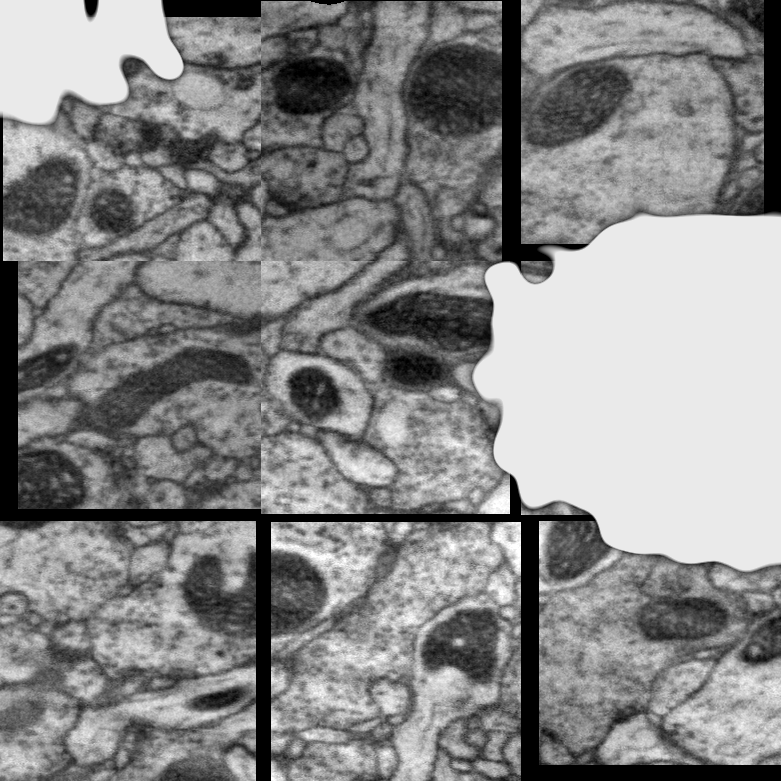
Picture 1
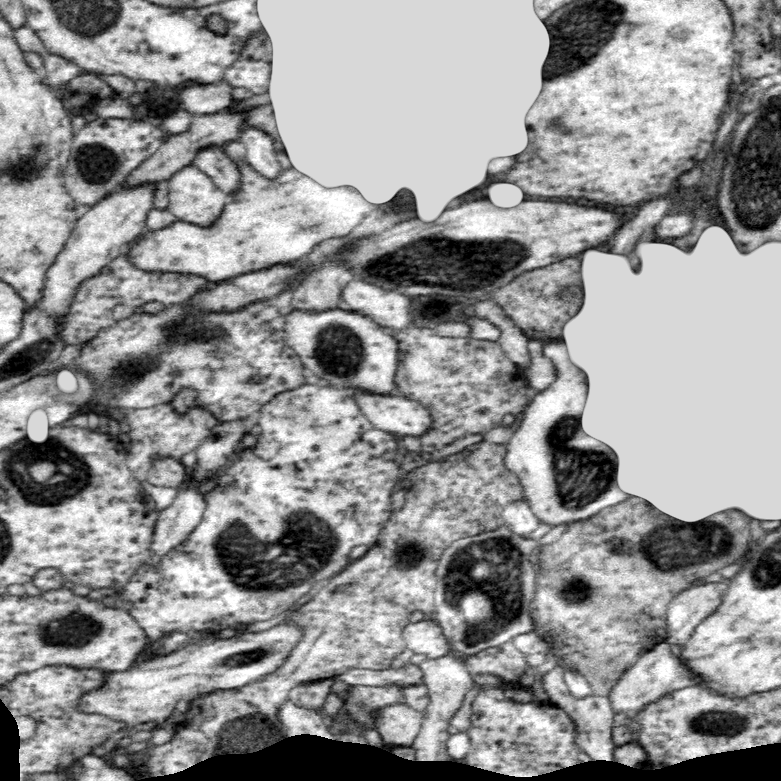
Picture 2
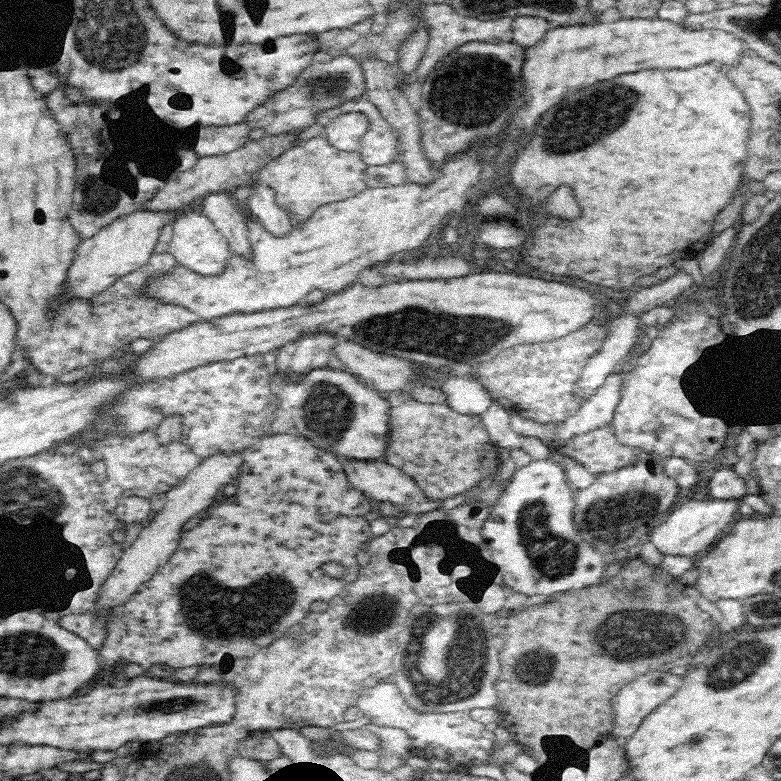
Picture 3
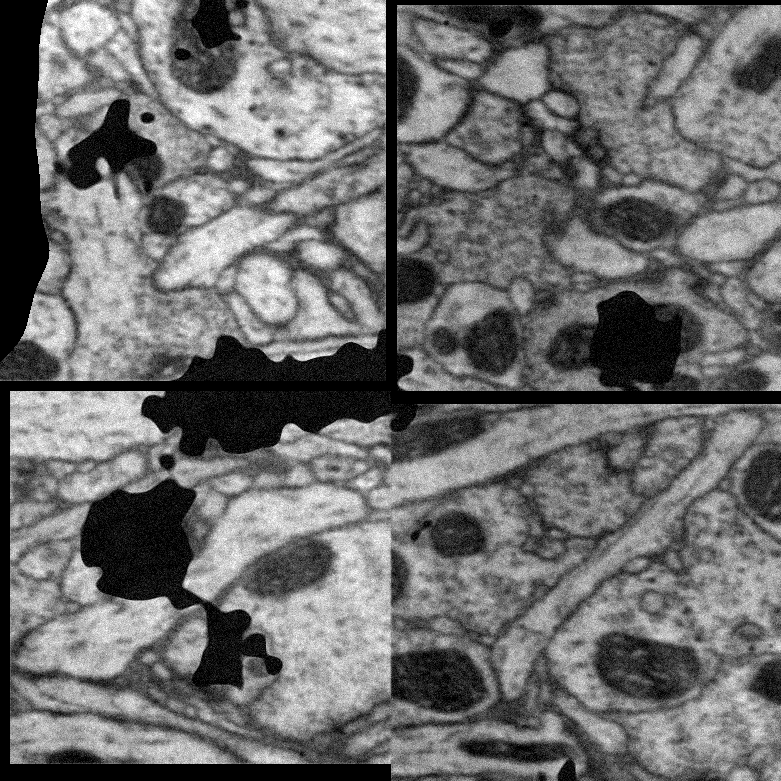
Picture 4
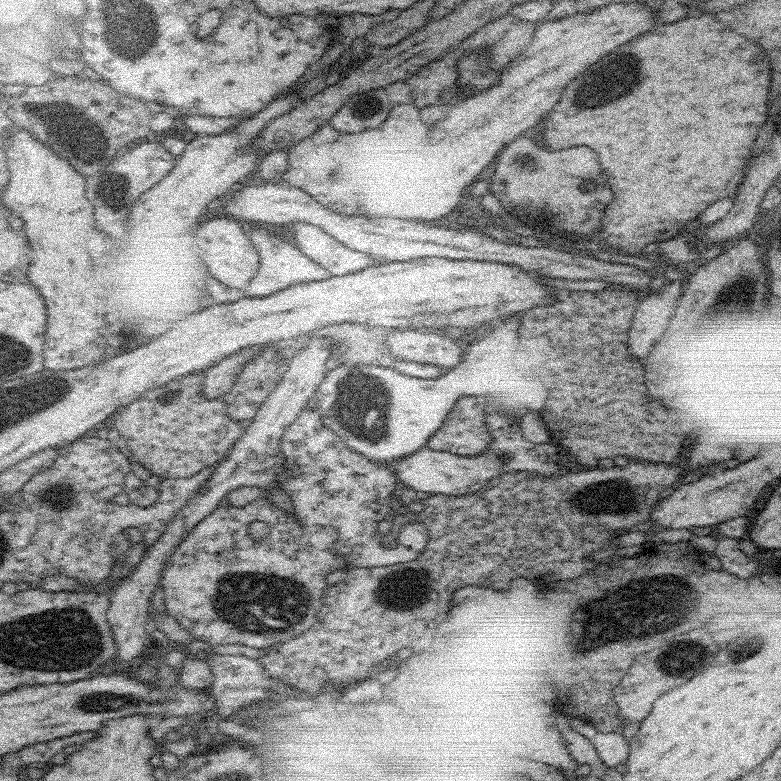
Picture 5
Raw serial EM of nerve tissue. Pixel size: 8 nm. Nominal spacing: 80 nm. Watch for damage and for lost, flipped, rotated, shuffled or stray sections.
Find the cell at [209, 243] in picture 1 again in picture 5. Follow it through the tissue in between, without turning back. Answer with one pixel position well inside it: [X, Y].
[224, 245]

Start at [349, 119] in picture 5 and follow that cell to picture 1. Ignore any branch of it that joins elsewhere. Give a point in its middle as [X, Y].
[345, 124]

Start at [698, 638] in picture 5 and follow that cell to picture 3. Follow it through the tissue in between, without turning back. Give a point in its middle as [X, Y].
[632, 703]

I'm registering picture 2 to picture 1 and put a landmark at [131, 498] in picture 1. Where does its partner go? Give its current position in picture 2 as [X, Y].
[137, 476]

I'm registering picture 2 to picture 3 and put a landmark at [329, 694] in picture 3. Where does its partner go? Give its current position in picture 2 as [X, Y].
[371, 637]

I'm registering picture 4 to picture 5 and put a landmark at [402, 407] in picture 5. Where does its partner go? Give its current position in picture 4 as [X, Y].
[426, 98]

